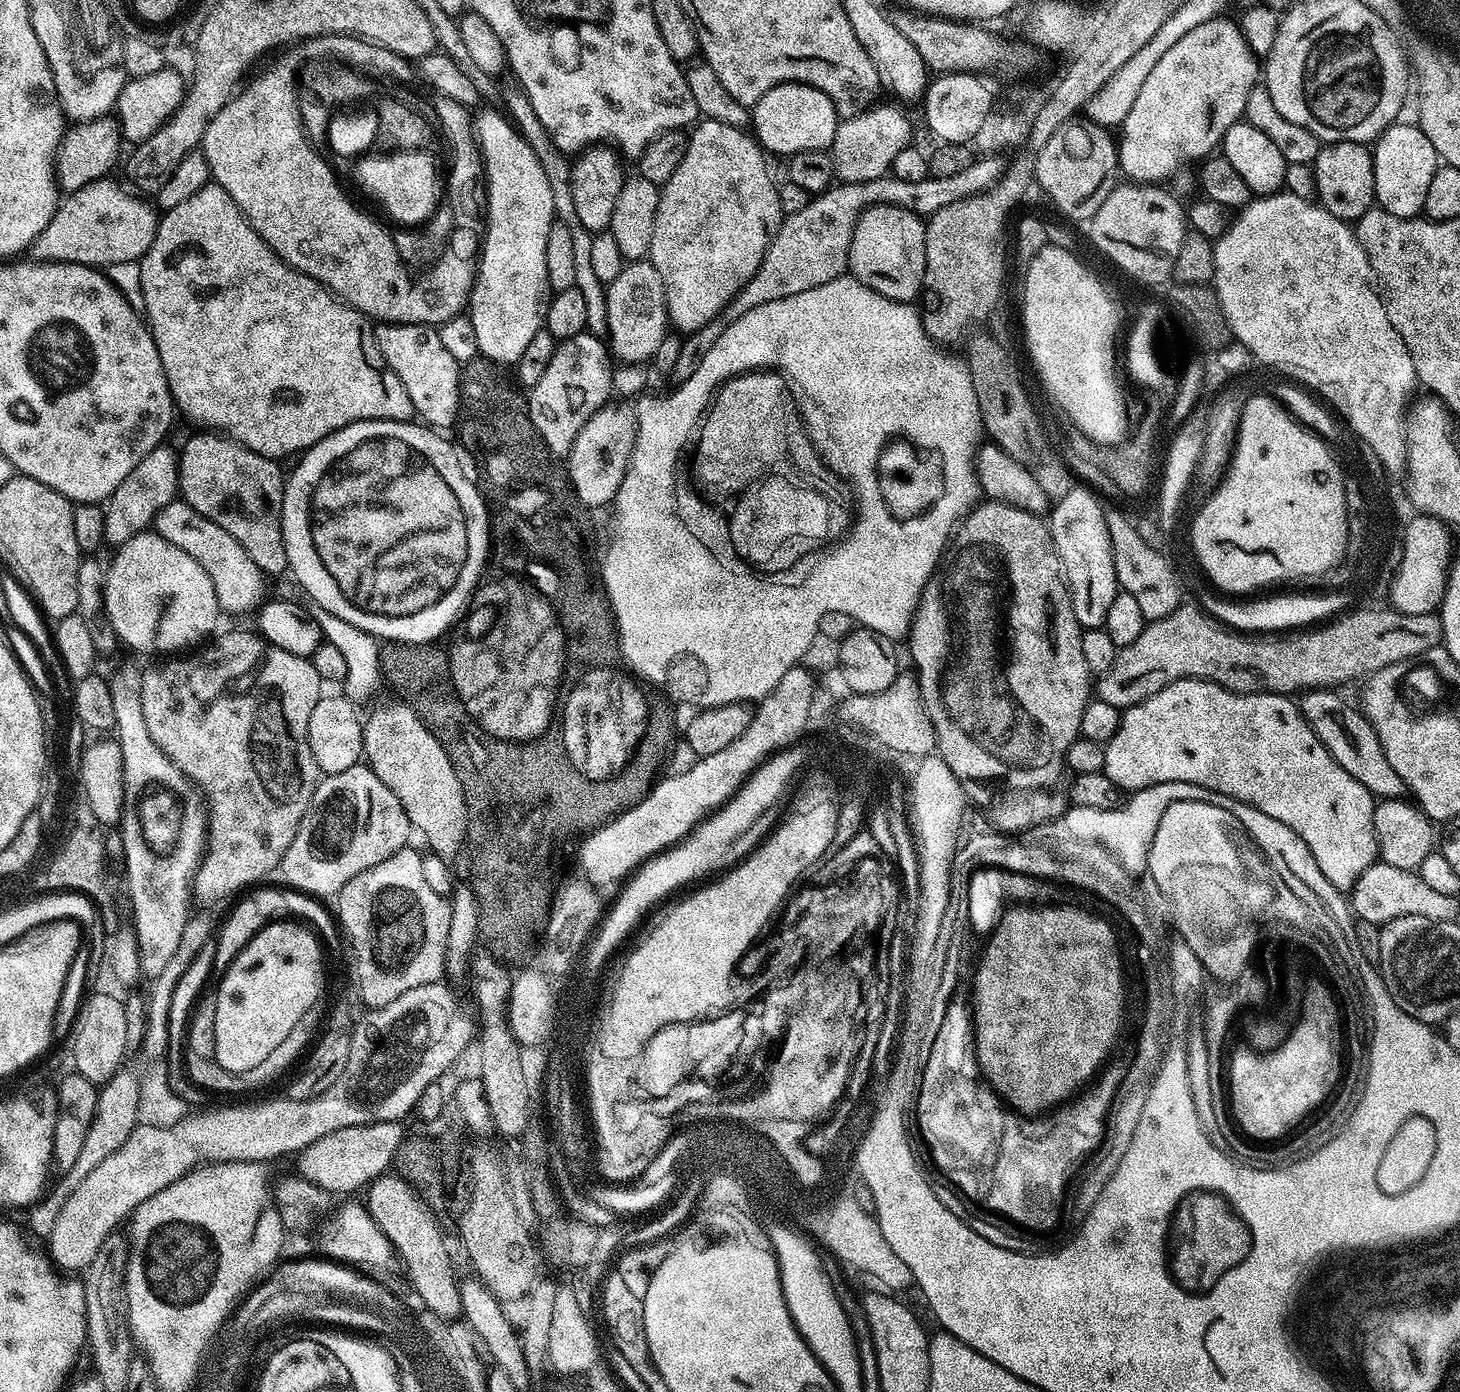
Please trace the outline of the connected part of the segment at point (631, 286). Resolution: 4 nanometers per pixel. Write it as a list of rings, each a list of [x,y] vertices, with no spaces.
[[[651,261],[627,263],[614,282],[606,286],[606,302],[611,353],[626,364],[649,361],[668,332],[665,290]]]

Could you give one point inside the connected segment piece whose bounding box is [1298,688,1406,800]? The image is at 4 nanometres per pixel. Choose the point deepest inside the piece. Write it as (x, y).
(1351, 739)

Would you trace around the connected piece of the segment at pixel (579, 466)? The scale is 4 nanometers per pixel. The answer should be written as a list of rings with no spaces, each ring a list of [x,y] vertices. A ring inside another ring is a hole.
[[[620,403],[624,404],[603,404],[590,418],[590,422],[586,422],[582,430],[578,430],[578,438],[574,438],[574,446],[566,457],[568,479],[572,481],[576,497],[588,510],[600,508],[603,504],[611,505],[615,501],[628,469],[630,454],[636,445],[640,425],[637,409],[628,405],[631,403]]]

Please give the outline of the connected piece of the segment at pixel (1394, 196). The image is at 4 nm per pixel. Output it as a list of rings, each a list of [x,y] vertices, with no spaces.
[[[1390,126],[1384,133],[1376,137],[1372,148],[1372,161],[1374,162],[1376,204],[1398,218],[1419,217],[1424,211],[1426,193],[1437,169],[1432,165],[1432,148],[1428,148],[1428,140],[1424,140],[1424,136],[1420,136],[1420,132],[1415,132],[1413,128]]]

